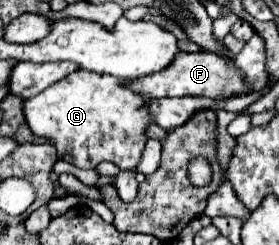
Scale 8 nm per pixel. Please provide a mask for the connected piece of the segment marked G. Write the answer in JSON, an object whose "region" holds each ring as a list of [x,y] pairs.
{"region":[[[77,70],[41,94],[25,100],[23,110],[27,124],[33,134],[51,138],[59,158],[73,162],[77,168],[89,170],[109,160],[121,170],[135,172],[147,142],[145,130],[153,124],[153,118],[145,110],[147,98],[123,82],[123,78]]]}

